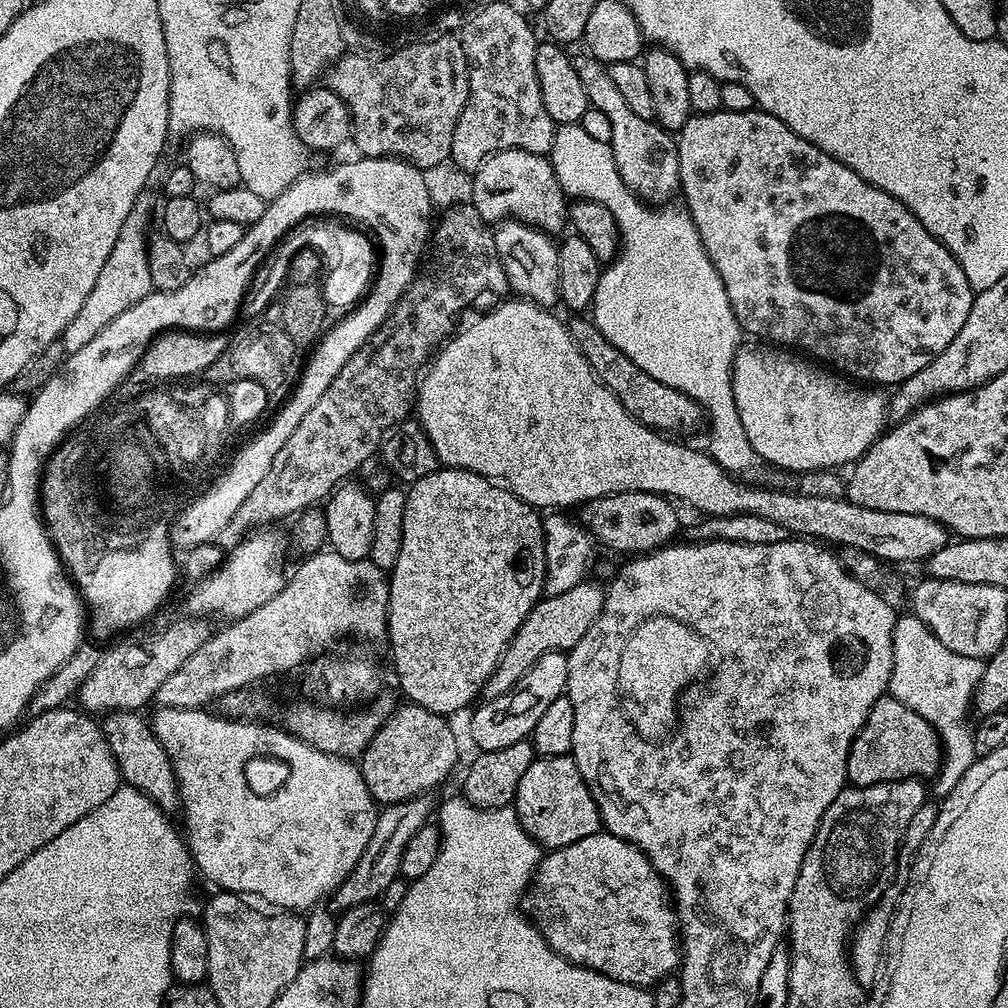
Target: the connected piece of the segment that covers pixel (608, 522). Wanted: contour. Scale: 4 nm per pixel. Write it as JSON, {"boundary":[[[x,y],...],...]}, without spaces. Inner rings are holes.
{"boundary":[[[616,492],[583,505],[582,520],[597,545],[605,544],[612,552],[647,554],[671,545],[677,539],[680,516],[675,507],[677,505],[669,497],[653,492]]]}

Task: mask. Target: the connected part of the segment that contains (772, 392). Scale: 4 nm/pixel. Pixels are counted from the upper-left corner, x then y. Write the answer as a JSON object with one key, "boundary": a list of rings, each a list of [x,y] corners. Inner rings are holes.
{"boundary":[[[756,346],[760,348],[741,347],[736,354],[736,361],[732,364],[732,385],[734,386],[734,402],[737,404],[738,418],[741,419],[743,429],[754,450],[761,456],[768,466],[773,469],[783,469],[785,472],[801,474],[803,472],[822,471],[824,469],[840,470],[843,464],[851,466],[863,456],[864,451],[872,445],[875,440],[885,431],[884,419],[887,421],[890,416],[890,404],[883,396],[883,391],[872,386],[861,386],[848,378],[841,378],[835,371],[805,358],[792,350],[785,350],[780,346]]]}

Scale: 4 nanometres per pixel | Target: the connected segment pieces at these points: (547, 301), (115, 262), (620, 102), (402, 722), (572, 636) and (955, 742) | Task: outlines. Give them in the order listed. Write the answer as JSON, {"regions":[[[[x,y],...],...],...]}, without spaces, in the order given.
{"regions":[[[[509,218],[495,225],[492,242],[496,255],[500,257],[500,267],[506,270],[508,287],[517,297],[545,306],[555,305],[559,301],[558,244],[549,233],[541,232],[523,220]]],[[[144,198],[137,200],[136,205],[130,210],[126,222],[122,222],[118,242],[114,242],[114,250],[110,250],[110,258],[106,258],[106,266],[102,266],[102,271],[98,274],[98,279],[94,281],[90,294],[86,294],[86,302],[82,302],[82,310],[78,310],[74,322],[70,322],[70,326],[66,326],[62,337],[65,353],[71,354],[82,350],[82,346],[86,346],[86,342],[90,342],[90,338],[94,338],[94,334],[98,334],[102,330],[102,326],[114,322],[114,318],[118,318],[118,314],[130,310],[130,306],[142,302],[142,298],[146,298],[148,293],[153,291],[150,282],[150,266],[148,265],[150,236],[146,200]]],[[[584,54],[581,60],[573,59],[572,65],[574,70],[578,70],[578,78],[586,90],[589,105],[602,110],[602,114],[610,118],[612,153],[624,184],[635,196],[653,206],[667,205],[671,201],[668,199],[675,192],[677,195],[681,191],[680,159],[673,133],[661,128],[655,119],[647,120],[634,114],[634,109],[627,104],[626,98],[622,98],[622,90],[614,86],[607,67],[595,60],[591,54]]],[[[404,702],[401,708],[399,705],[393,711],[387,722],[378,730],[378,734],[374,734],[366,750],[358,757],[358,767],[366,782],[366,790],[377,805],[397,804],[431,793],[431,788],[438,787],[455,770],[456,759],[460,756],[460,744],[448,723],[449,721],[437,712],[431,712],[411,702]]],[[[582,582],[566,590],[566,594],[544,596],[532,607],[530,614],[526,614],[526,622],[522,622],[522,626],[502,654],[494,674],[490,674],[490,678],[485,682],[482,693],[485,701],[494,700],[510,691],[518,682],[518,678],[522,678],[522,674],[526,674],[526,670],[530,670],[530,666],[534,666],[534,662],[542,658],[542,654],[551,652],[567,654],[572,651],[574,645],[582,638],[582,634],[590,630],[590,626],[604,611],[605,589],[588,583]]],[[[911,614],[897,617],[892,641],[894,664],[889,693],[916,714],[921,714],[939,733],[944,746],[944,760],[940,764],[940,771],[931,777],[930,792],[936,795],[933,797],[943,798],[954,790],[954,786],[958,786],[958,782],[962,782],[962,774],[966,774],[966,770],[970,770],[972,763],[978,759],[974,754],[972,731],[969,724],[964,722],[966,714],[969,715],[971,711],[973,694],[984,673],[985,663],[946,650],[927,624]]]]}

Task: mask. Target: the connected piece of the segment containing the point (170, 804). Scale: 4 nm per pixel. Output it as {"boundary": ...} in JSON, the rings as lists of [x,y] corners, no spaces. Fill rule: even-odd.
{"boundary":[[[139,711],[107,713],[102,720],[104,737],[116,759],[121,781],[150,797],[165,814],[172,814],[180,808],[176,775],[162,742],[152,733],[151,723],[140,715]]]}

